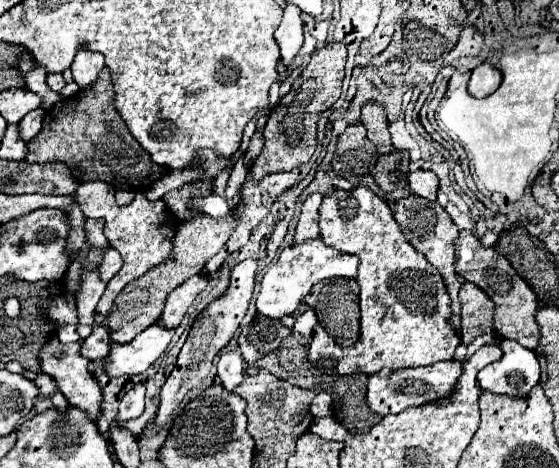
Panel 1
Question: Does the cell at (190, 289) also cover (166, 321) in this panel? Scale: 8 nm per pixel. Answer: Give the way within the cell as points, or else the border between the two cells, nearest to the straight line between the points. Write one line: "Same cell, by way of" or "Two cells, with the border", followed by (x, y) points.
Same cell, by way of (173, 318)

